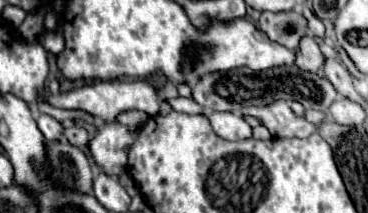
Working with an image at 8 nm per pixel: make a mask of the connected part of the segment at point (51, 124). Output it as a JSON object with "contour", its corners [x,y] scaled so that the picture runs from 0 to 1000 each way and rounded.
{"contour":[[[106,535],[106,545],[101,545],[101,592],[106,592],[106,610],[117,620],[117,638],[122,638],[128,667],[166,657],[166,638],[171,638],[171,592],[166,592],[149,554],[139,554],[139,545]]]}

